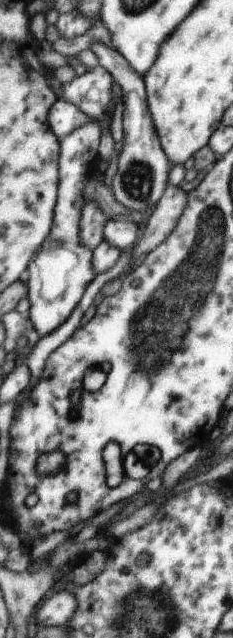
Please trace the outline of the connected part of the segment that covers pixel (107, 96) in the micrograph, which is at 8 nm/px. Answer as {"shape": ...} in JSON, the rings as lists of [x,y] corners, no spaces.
{"shape":[[[102,64],[87,72],[79,72],[77,77],[64,85],[62,99],[74,102],[97,121],[106,118],[112,122],[114,112],[108,112],[110,104],[114,103],[114,83],[116,78]]]}

